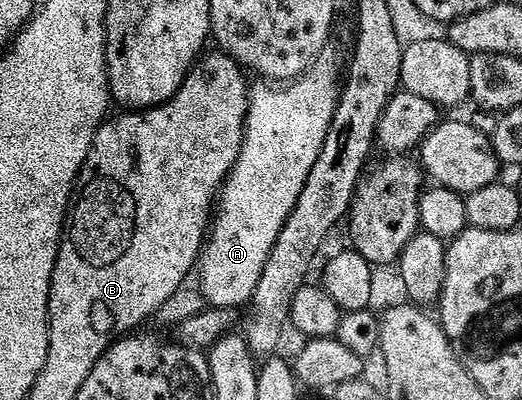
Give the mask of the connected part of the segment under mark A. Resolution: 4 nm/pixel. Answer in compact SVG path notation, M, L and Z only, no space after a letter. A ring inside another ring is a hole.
M327 48L304 74L299 74L290 82L259 80L256 83L256 86L254 83L250 87L247 99L243 147L221 191L209 241L197 263L199 290L207 301L204 303L216 310L238 311L250 303L257 288L257 280L261 280L261 272L265 272L265 264L269 264L273 244L277 244L277 236L281 236L293 208L297 208L305 180L309 180L309 172L313 172L313 164L317 164L317 156L321 156L325 136L329 136L335 109L339 107L341 70L339 74L339 62L331 48Z

